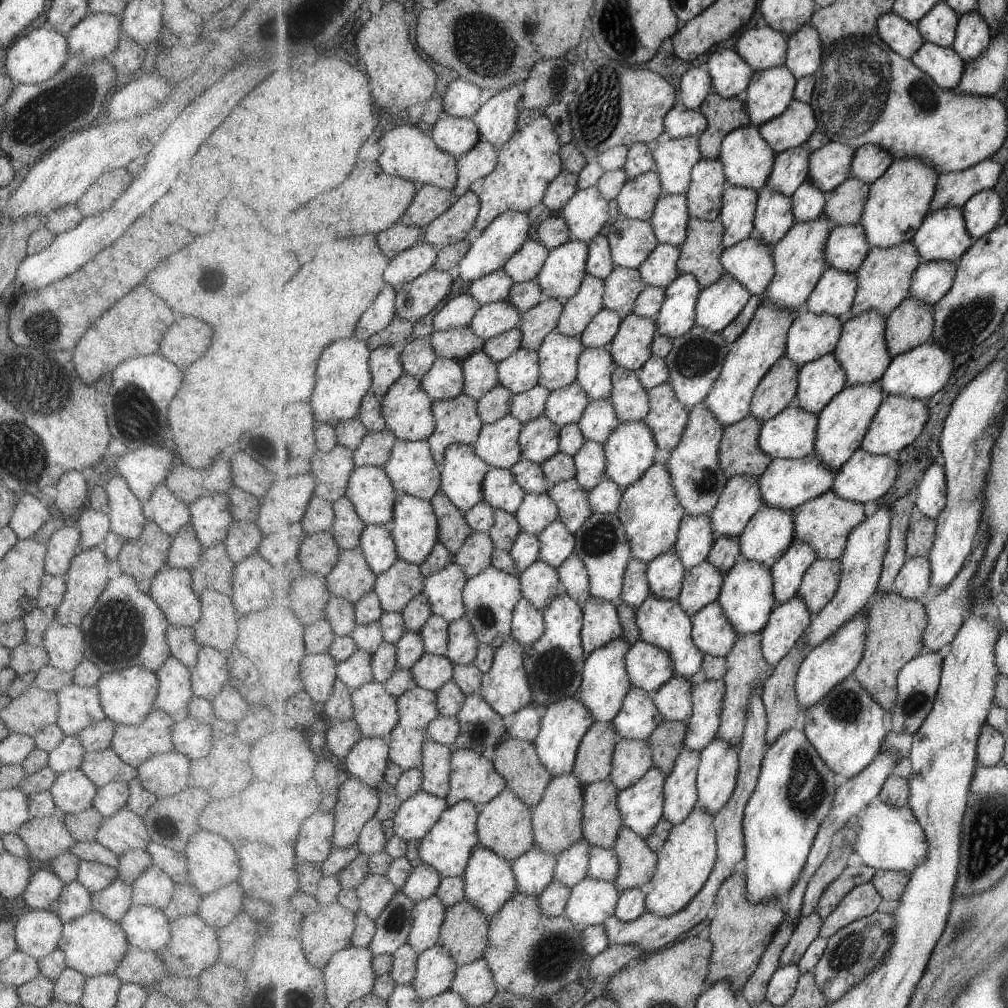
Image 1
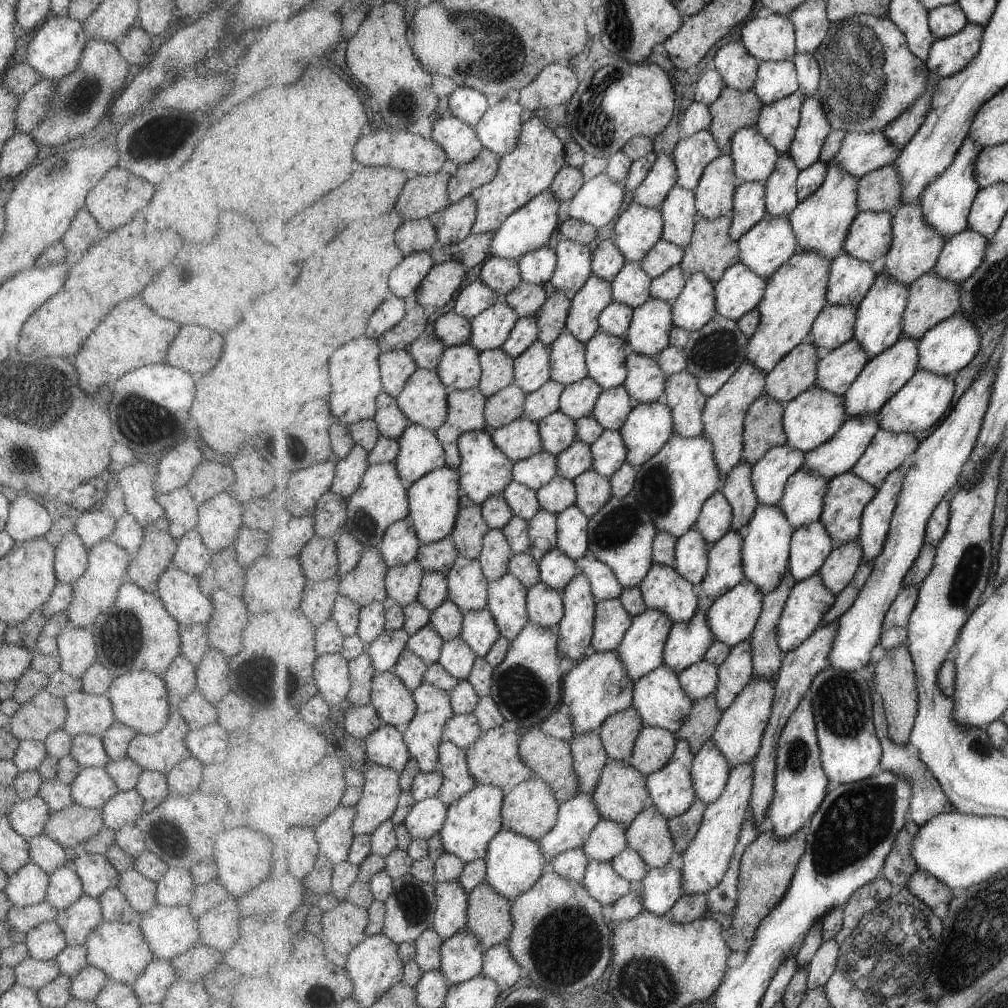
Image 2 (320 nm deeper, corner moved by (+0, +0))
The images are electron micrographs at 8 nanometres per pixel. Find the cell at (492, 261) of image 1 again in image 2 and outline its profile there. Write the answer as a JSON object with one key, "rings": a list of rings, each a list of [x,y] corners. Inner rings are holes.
{"rings":[[[551,190],[533,198],[524,208],[509,216],[495,232],[493,242],[491,242],[491,257],[520,259],[528,253],[548,246],[551,236],[557,232],[561,225],[559,206],[561,206],[561,200]]]}

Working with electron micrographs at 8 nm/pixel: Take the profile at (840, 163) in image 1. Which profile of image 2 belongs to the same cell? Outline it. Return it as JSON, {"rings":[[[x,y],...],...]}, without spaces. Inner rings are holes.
{"rings":[[[883,131],[847,134],[841,150],[837,156],[833,156],[833,162],[839,164],[845,172],[861,179],[889,164],[895,165],[901,152],[901,148],[885,138]]]}

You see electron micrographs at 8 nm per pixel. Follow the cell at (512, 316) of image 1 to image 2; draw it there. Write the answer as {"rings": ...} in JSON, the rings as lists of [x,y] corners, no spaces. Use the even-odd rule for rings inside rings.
{"rings":[[[501,295],[497,304],[471,320],[472,346],[480,352],[503,347],[520,317],[507,304],[506,296]]]}

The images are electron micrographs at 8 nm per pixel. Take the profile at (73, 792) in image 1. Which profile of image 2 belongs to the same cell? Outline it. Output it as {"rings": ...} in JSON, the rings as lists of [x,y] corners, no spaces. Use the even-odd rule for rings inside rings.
{"rings":[[[82,767],[68,786],[72,803],[95,809],[118,792],[103,767]]]}

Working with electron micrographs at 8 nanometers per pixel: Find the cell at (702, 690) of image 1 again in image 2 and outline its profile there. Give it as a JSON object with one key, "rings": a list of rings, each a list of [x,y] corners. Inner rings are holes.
{"rings":[[[751,639],[733,647],[729,657],[718,667],[719,685],[715,696],[721,712],[727,711],[753,679],[753,644]]]}

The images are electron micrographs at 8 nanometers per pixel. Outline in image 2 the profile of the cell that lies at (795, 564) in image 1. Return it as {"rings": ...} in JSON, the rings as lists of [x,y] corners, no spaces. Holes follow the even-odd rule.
{"rings":[[[821,520],[794,530],[789,573],[797,582],[817,575],[837,545]]]}

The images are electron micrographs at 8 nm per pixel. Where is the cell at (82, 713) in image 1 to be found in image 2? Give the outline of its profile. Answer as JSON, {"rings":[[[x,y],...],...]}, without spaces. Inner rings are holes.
{"rings":[[[75,690],[65,694],[62,702],[67,716],[61,729],[69,737],[82,733],[99,737],[114,722],[111,704],[104,695],[89,695]]]}

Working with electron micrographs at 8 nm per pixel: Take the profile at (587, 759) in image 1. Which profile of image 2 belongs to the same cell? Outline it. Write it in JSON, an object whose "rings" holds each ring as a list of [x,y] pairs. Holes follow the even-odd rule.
{"rings":[[[637,708],[612,715],[599,729],[599,736],[610,760],[627,762],[633,755],[637,738],[645,728]]]}

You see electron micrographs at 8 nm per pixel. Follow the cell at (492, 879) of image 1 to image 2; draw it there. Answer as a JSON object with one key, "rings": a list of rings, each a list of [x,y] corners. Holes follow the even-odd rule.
{"rings":[[[502,830],[489,842],[489,853],[485,862],[487,862],[486,882],[511,902],[531,891],[533,886],[543,877],[544,872],[550,868],[545,854],[539,846],[539,841],[521,836],[513,830]]]}

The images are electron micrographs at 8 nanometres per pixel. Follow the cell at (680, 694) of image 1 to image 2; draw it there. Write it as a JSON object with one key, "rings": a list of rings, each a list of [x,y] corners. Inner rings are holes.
{"rings":[[[703,660],[679,674],[681,686],[691,700],[697,701],[713,695],[719,685],[718,667]]]}

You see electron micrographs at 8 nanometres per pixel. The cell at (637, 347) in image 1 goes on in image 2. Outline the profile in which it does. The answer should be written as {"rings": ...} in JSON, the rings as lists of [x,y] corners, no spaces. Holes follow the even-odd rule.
{"rings":[[[652,297],[648,302],[634,310],[632,324],[629,326],[629,331],[625,334],[624,339],[630,352],[657,358],[661,352],[670,347],[669,334],[674,327],[672,303]]]}

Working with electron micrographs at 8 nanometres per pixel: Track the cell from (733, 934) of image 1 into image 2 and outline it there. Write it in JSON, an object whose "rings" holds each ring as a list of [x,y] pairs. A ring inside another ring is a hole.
{"rings":[[[769,827],[762,829],[761,834],[749,849],[743,854],[741,860],[741,877],[739,880],[739,900],[737,908],[732,915],[731,928],[735,928],[735,936],[728,941],[733,952],[749,952],[757,930],[764,920],[781,904],[791,888],[797,868],[806,852],[807,836],[805,830],[791,840],[779,840],[777,834]]]}

